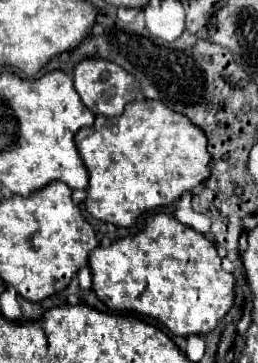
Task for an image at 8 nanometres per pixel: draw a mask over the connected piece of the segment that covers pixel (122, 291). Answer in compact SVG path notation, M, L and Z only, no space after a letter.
M154 213L146 217L144 229L136 235L122 237L108 247L96 247L90 253L88 265L92 269L92 289L104 301L106 307L116 311L134 311L142 315L156 317L174 335L204 335L212 331L234 303L234 277L226 273L220 265L214 243L210 243L202 233L184 227L172 215Z

